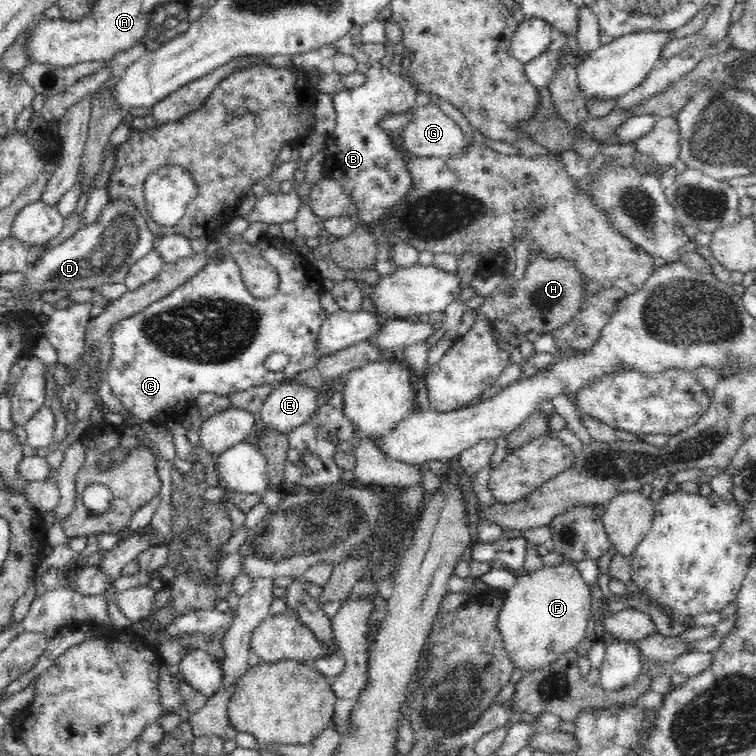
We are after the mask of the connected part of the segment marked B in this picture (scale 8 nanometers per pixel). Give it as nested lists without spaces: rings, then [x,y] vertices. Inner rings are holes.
[[[391,41],[385,44],[385,56],[371,64],[365,73],[366,82],[362,86],[332,94],[337,122],[332,134],[326,136],[324,148],[323,176],[337,180],[344,192],[351,194],[359,218],[368,227],[376,227],[377,223],[388,218],[392,206],[404,202],[414,184],[406,167],[404,153],[400,153],[402,150],[398,150],[394,141],[395,135],[378,125],[382,118],[386,118],[386,114],[402,114],[408,108],[416,106],[416,95],[420,91],[402,74],[394,74],[388,70],[396,57],[392,52],[393,46]],[[378,158],[386,158],[386,166],[378,167]]]

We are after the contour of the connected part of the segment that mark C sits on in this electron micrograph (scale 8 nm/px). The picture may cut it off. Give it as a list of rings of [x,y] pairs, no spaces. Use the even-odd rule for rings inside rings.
[[[264,237],[258,240],[254,246],[255,254],[261,254],[264,260],[267,260],[267,262],[270,262],[272,266],[276,268],[279,275],[278,291],[271,298],[260,299],[252,296],[242,280],[242,274],[236,262],[230,257],[219,257],[218,259],[212,260],[209,264],[206,264],[204,269],[199,271],[195,276],[192,276],[188,282],[182,284],[182,286],[178,286],[172,294],[164,296],[162,300],[150,304],[148,308],[145,308],[145,310],[142,310],[140,313],[121,320],[112,326],[109,336],[110,341],[112,341],[113,352],[111,354],[112,360],[108,368],[108,385],[111,386],[112,394],[120,400],[129,414],[135,418],[149,422],[154,426],[164,425],[168,423],[170,418],[178,418],[178,416],[182,414],[180,408],[186,408],[192,400],[195,400],[201,394],[212,392],[212,394],[218,394],[218,396],[227,396],[232,392],[248,390],[262,385],[274,385],[276,383],[282,383],[283,381],[288,382],[294,376],[300,375],[305,371],[313,370],[323,360],[325,356],[322,356],[322,353],[318,353],[316,342],[318,342],[318,334],[320,334],[322,322],[326,320],[326,316],[329,314],[324,311],[320,301],[324,288],[318,270],[302,255],[302,252],[296,250],[296,246],[288,239],[278,240],[278,238]],[[274,352],[287,354],[290,359],[286,368],[280,370],[280,372],[272,372],[272,370],[268,370],[268,368],[264,366],[266,358],[268,358],[270,354],[274,354]]]

